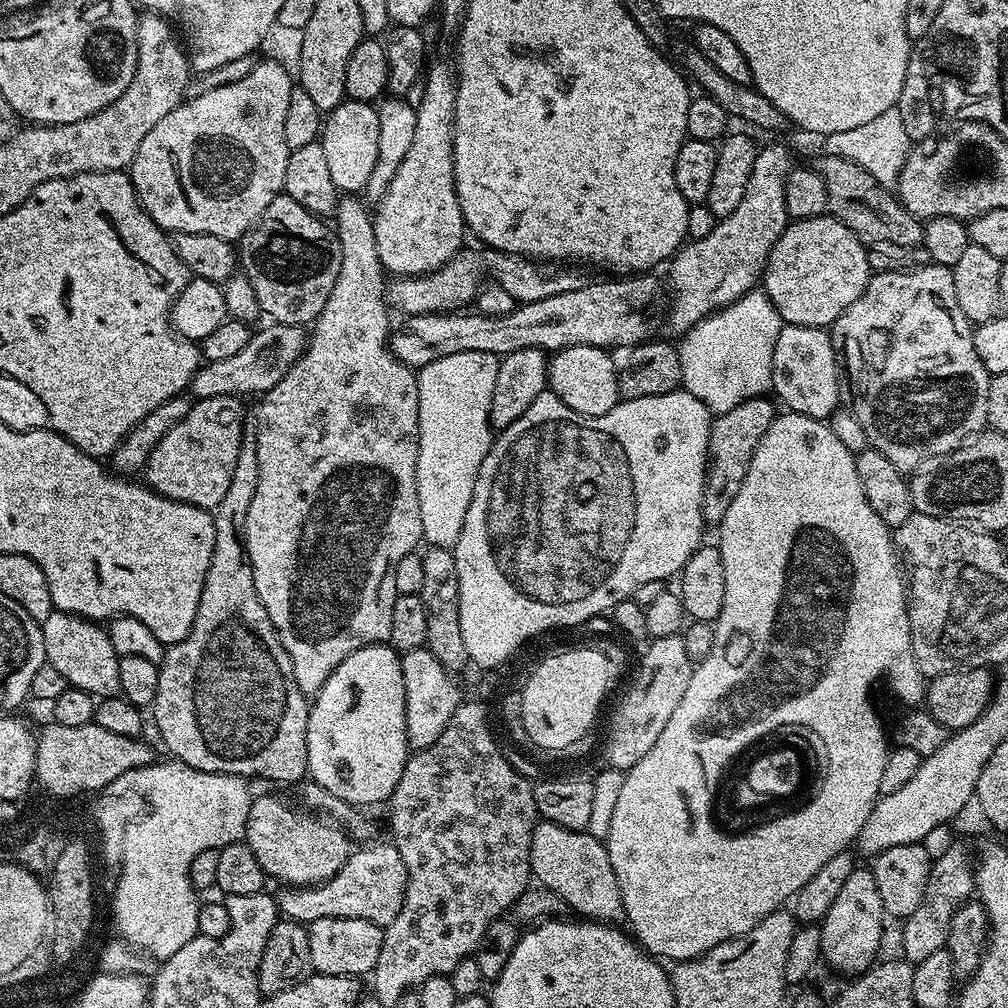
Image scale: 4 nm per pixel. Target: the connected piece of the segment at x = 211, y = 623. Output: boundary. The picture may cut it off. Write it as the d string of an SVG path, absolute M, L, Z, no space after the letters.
M248 418L244 422L244 440L238 450L238 462L234 462L234 478L230 478L230 487L226 489L226 495L222 502L212 512L214 518L214 554L210 562L210 570L206 574L206 582L202 590L202 598L198 602L198 614L194 614L194 626L190 626L190 634L182 638L182 642L171 645L165 651L164 659L158 667L158 694L150 705L150 713L156 719L156 728L160 731L160 740L169 748L171 755L180 763L190 766L194 770L203 772L223 772L226 776L261 776L264 780L277 780L280 784L292 784L303 781L308 776L308 755L306 754L306 726L308 725L309 701L304 691L298 686L294 678L294 670L290 662L290 654L282 646L278 634L274 630L274 622L270 622L270 614L266 614L266 606L258 598L258 590L254 590L254 574L252 563L248 560L248 551L244 545L244 527L246 526L246 514L250 514L250 502L254 502L254 494L258 490L258 454L256 453L256 433L258 424L255 419Z

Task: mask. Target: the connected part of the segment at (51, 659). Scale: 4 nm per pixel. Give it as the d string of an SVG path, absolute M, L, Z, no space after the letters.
M53 610L48 618L41 621L45 661L52 666L74 688L86 690L97 698L114 696L119 693L119 656L110 644L107 631L95 621L81 616Z

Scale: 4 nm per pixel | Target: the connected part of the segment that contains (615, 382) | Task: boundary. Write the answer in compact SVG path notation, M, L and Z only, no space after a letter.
M575 344L569 348L555 353L551 357L548 366L548 388L583 416L601 416L614 406L619 404L622 397L620 394L620 374L618 364L611 360L609 353L603 348Z

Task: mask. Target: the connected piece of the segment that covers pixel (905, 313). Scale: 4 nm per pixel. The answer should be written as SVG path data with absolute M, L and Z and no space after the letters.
M925 262L921 268L912 268L909 272L880 272L869 276L866 290L857 300L848 307L845 312L830 326L832 345L836 351L836 361L840 367L840 391L846 401L847 411L862 422L862 430L866 430L866 438L869 445L877 448L898 470L905 474L912 474L921 467L920 464L927 456L932 458L943 458L949 452L959 448L969 438L985 431L988 424L988 382L990 374L978 358L978 350L974 346L972 333L974 325L972 321L962 314L962 306L958 306L958 298L954 295L954 278L951 267L944 267L933 262Z

